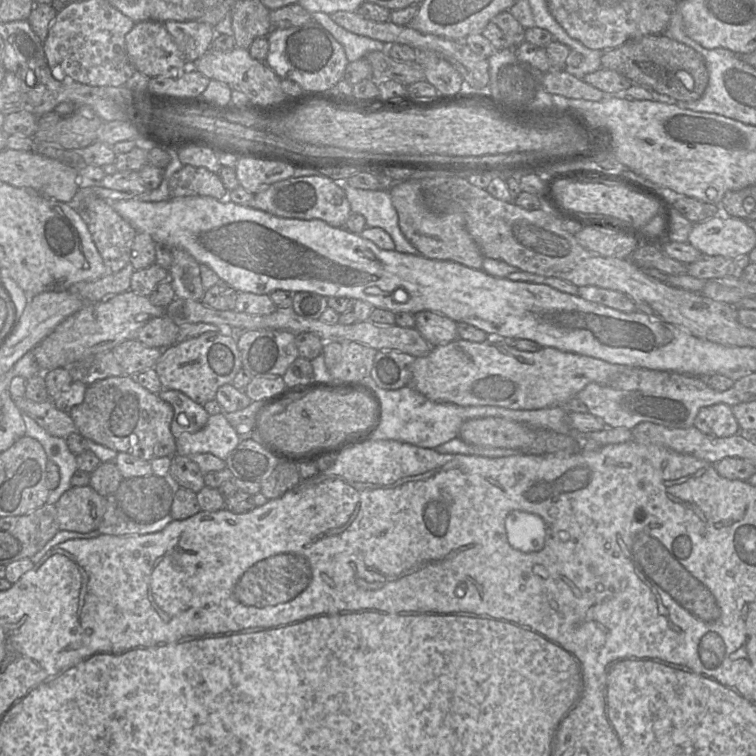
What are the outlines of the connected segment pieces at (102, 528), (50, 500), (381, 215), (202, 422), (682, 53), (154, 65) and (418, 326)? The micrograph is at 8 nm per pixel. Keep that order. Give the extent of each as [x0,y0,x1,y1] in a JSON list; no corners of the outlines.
[[97,496,173,536],[22,413,77,505],[340,182,418,254],[158,389,210,439],[601,34,708,102],[125,22,187,77],[414,312,457,347]]

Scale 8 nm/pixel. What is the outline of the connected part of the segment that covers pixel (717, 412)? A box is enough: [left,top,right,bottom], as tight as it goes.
[693,404,740,437]

